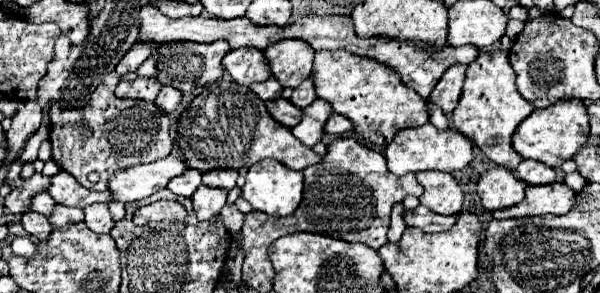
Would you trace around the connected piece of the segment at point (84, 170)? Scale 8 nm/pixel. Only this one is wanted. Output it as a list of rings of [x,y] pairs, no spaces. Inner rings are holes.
[[[116,71],[108,73],[108,77],[102,81],[102,85],[94,91],[90,101],[78,109],[62,109],[58,103],[50,105],[50,121],[52,121],[52,131],[50,131],[50,143],[52,143],[52,161],[60,165],[60,169],[68,171],[82,187],[90,191],[106,191],[108,187],[108,177],[116,169],[126,169],[126,165],[140,165],[140,163],[152,163],[162,157],[168,157],[174,139],[170,137],[170,119],[164,115],[152,101],[118,101],[114,97],[114,89],[118,85],[120,77]],[[90,127],[92,135],[88,139],[82,137],[80,129]]]

